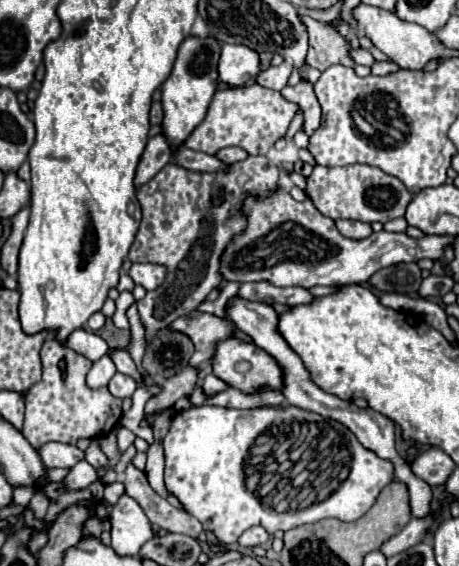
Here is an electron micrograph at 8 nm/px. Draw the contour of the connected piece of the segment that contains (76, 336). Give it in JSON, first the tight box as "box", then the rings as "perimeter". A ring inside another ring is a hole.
{"box":[66,328,108,362],"perimeter":[[[84,328],[70,332],[70,338],[66,338],[66,346],[78,354],[90,358],[92,362],[102,358],[108,352],[108,344],[98,334],[84,330]]]}

